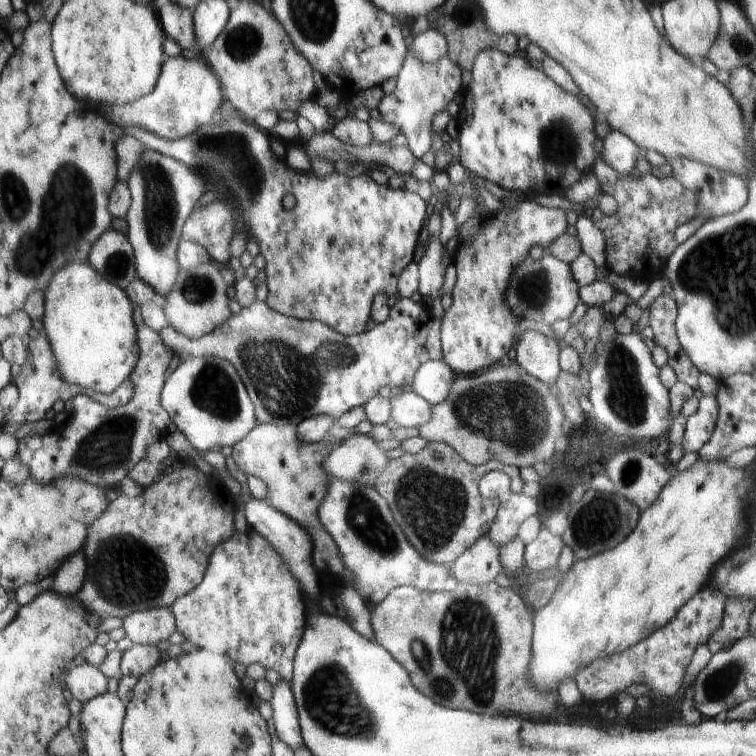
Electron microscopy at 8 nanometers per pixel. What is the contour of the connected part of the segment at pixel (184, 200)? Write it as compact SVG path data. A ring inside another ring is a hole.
M148 148L143 149L141 157L131 168L126 184L131 192L131 205L125 217L127 237L134 247L140 279L155 290L162 305L171 293L176 274L179 274L176 246L180 242L180 234L183 234L182 226L195 212L194 206L208 186L191 167Z

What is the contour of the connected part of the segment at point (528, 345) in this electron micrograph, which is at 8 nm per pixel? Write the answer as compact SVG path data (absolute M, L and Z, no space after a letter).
M527 330L521 333L520 342L517 342L516 361L528 374L553 386L562 374L560 351L561 342L557 338L550 338L538 330Z

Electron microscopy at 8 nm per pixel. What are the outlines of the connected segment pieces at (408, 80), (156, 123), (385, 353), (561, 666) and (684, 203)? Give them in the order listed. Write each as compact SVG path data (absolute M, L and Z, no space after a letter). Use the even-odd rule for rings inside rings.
M408 55L403 69L400 70L394 91L382 97L377 110L381 120L396 126L400 133L406 136L407 147L417 159L420 159L432 146L434 117L450 102L454 102L454 96L460 88L462 88L462 72L451 58L443 56L437 63L428 64L414 58L413 55Z
M182 55L168 57L164 62L164 74L160 74L160 84L146 97L128 104L114 104L112 108L97 107L104 118L118 126L135 125L160 138L175 141L195 133L196 129L213 120L212 114L220 108L221 84L216 77L204 64L203 56L194 60Z
M395 297L388 318L357 335L342 334L322 321L286 318L266 302L256 301L204 337L190 339L170 324L159 333L167 349L180 361L208 355L231 362L252 399L258 424L284 426L299 425L304 419L316 415L328 415L336 420L349 410L362 407L369 398L378 395L382 386L401 388L412 385L420 366L431 360L443 360L442 324L442 317L435 318L432 308L421 305L416 297Z
M724 459L722 461L710 461L708 464L702 464L698 470L692 470L690 467L685 471L678 470L678 472L675 478L671 478L667 482L666 488L661 489L658 502L654 506L650 506L648 510L642 512L636 530L622 544L618 544L616 548L612 548L608 552L602 552L598 556L594 555L587 559L574 560L570 570L558 579L558 585L550 601L543 608L536 611L534 656L532 656L530 664L530 680L534 683L536 691L542 691L543 693L556 691L557 694L557 690L564 679L574 679L583 668L591 665L591 662L606 656L620 654L634 645L638 645L640 641L650 637L656 630L662 629L663 626L666 626L678 616L679 610L708 582L710 568L716 566L716 562L722 560L728 554L728 550L736 544L736 530L742 526L742 508L744 508L744 498L736 496L736 488L744 486L744 490L750 490L750 478L742 470L728 468Z
M618 175L618 180L614 182L614 184L600 185L598 194L589 201L589 208L592 211L591 221L596 225L596 228L598 228L598 230L601 230L603 232L603 237L605 238L606 266L610 270L610 272L621 277L638 277L650 283L654 279L658 278L659 275L662 275L662 266L664 266L664 262L667 262L671 254L679 248L680 243L675 239L676 228L678 228L678 226L680 225L690 222L692 219L695 219L697 217L697 214L699 214L699 199L696 198L694 192L692 192L688 187L685 187L683 183L677 181L674 178L667 177L665 179L660 179L655 177L654 175L646 175L645 177L640 177L638 179L632 179L629 175ZM599 192L601 194L610 194L610 196L613 196L617 200L618 208L613 216L605 215L604 213L602 213L600 207L598 207L598 199L600 196Z

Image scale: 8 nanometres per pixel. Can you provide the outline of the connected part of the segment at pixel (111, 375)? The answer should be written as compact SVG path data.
M88 260L72 262L56 274L47 294L44 324L50 332L63 377L104 399L128 380L139 359L132 304L118 286L104 280Z

